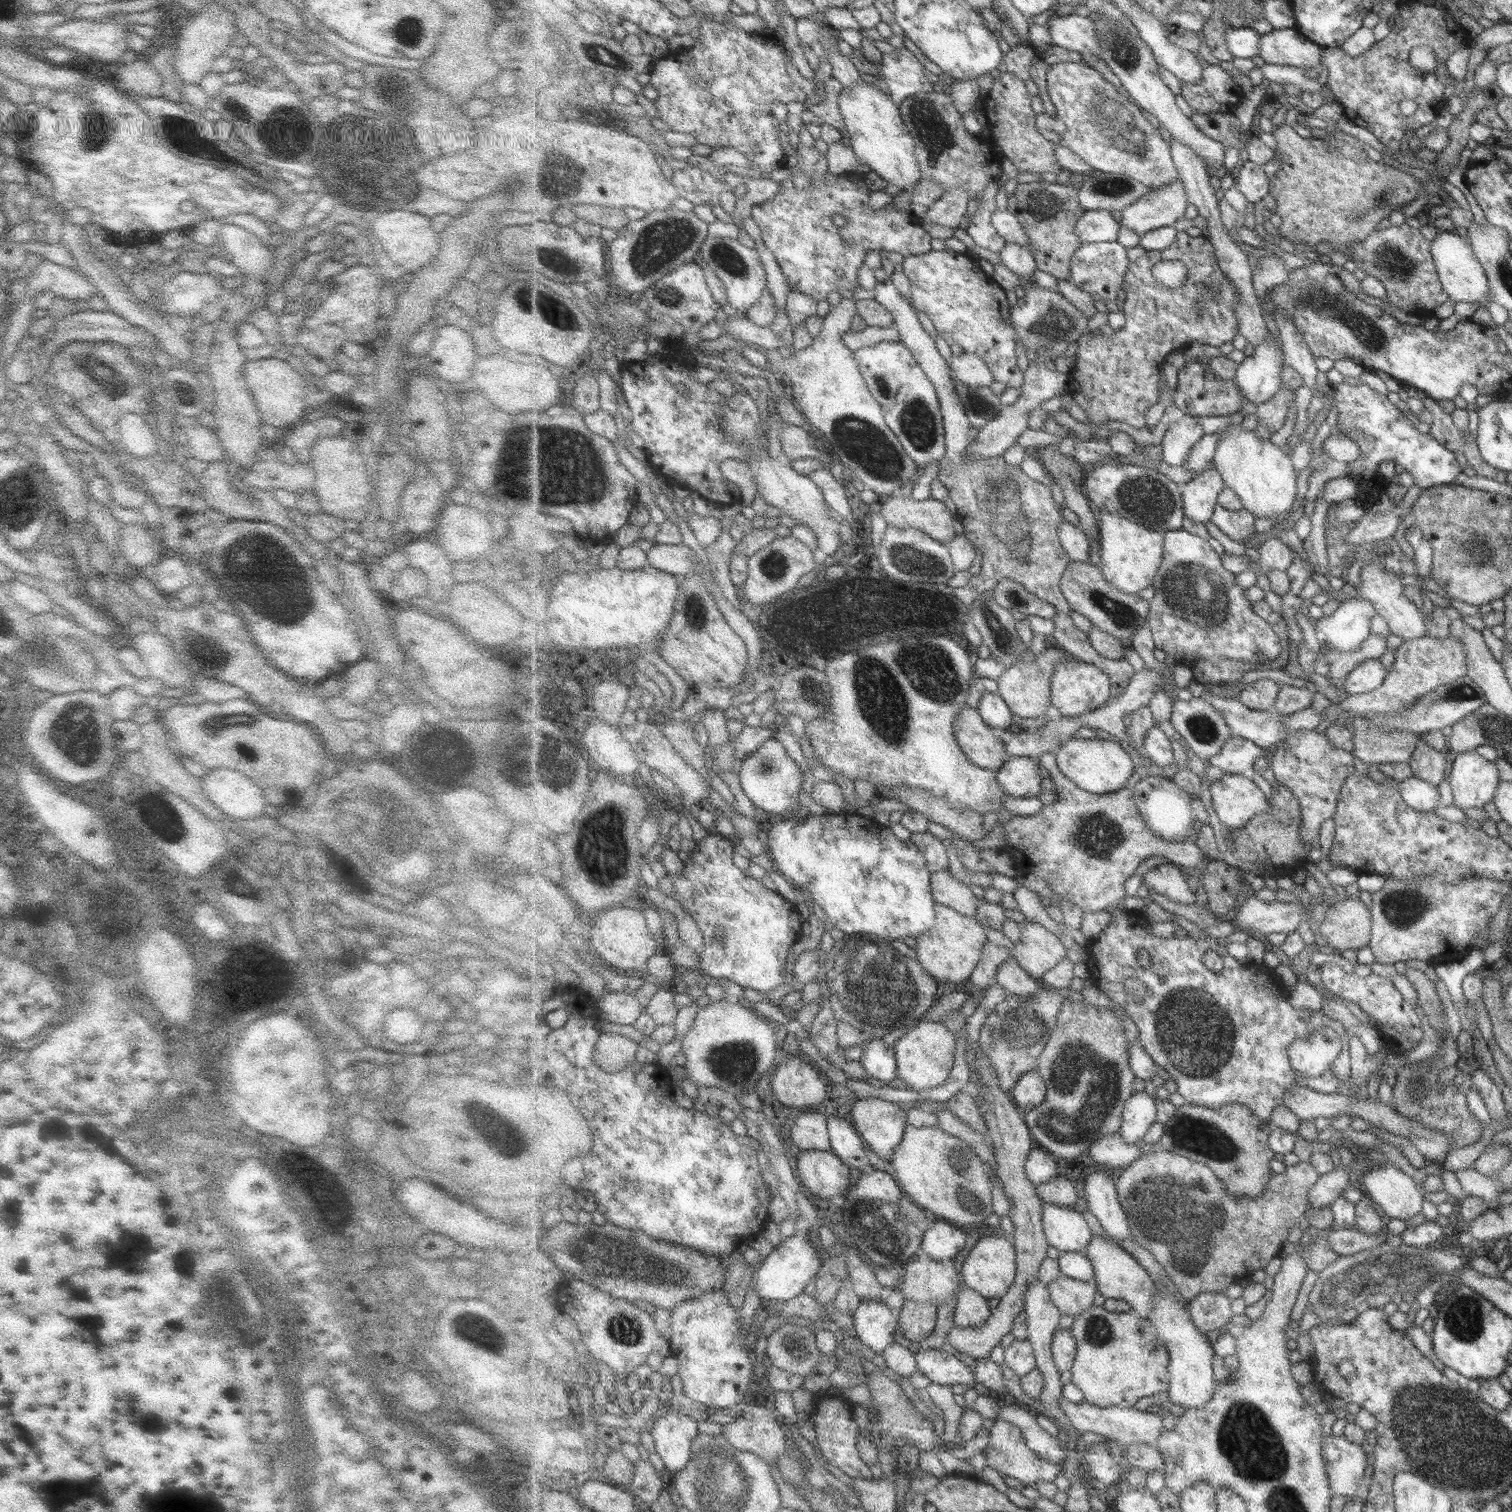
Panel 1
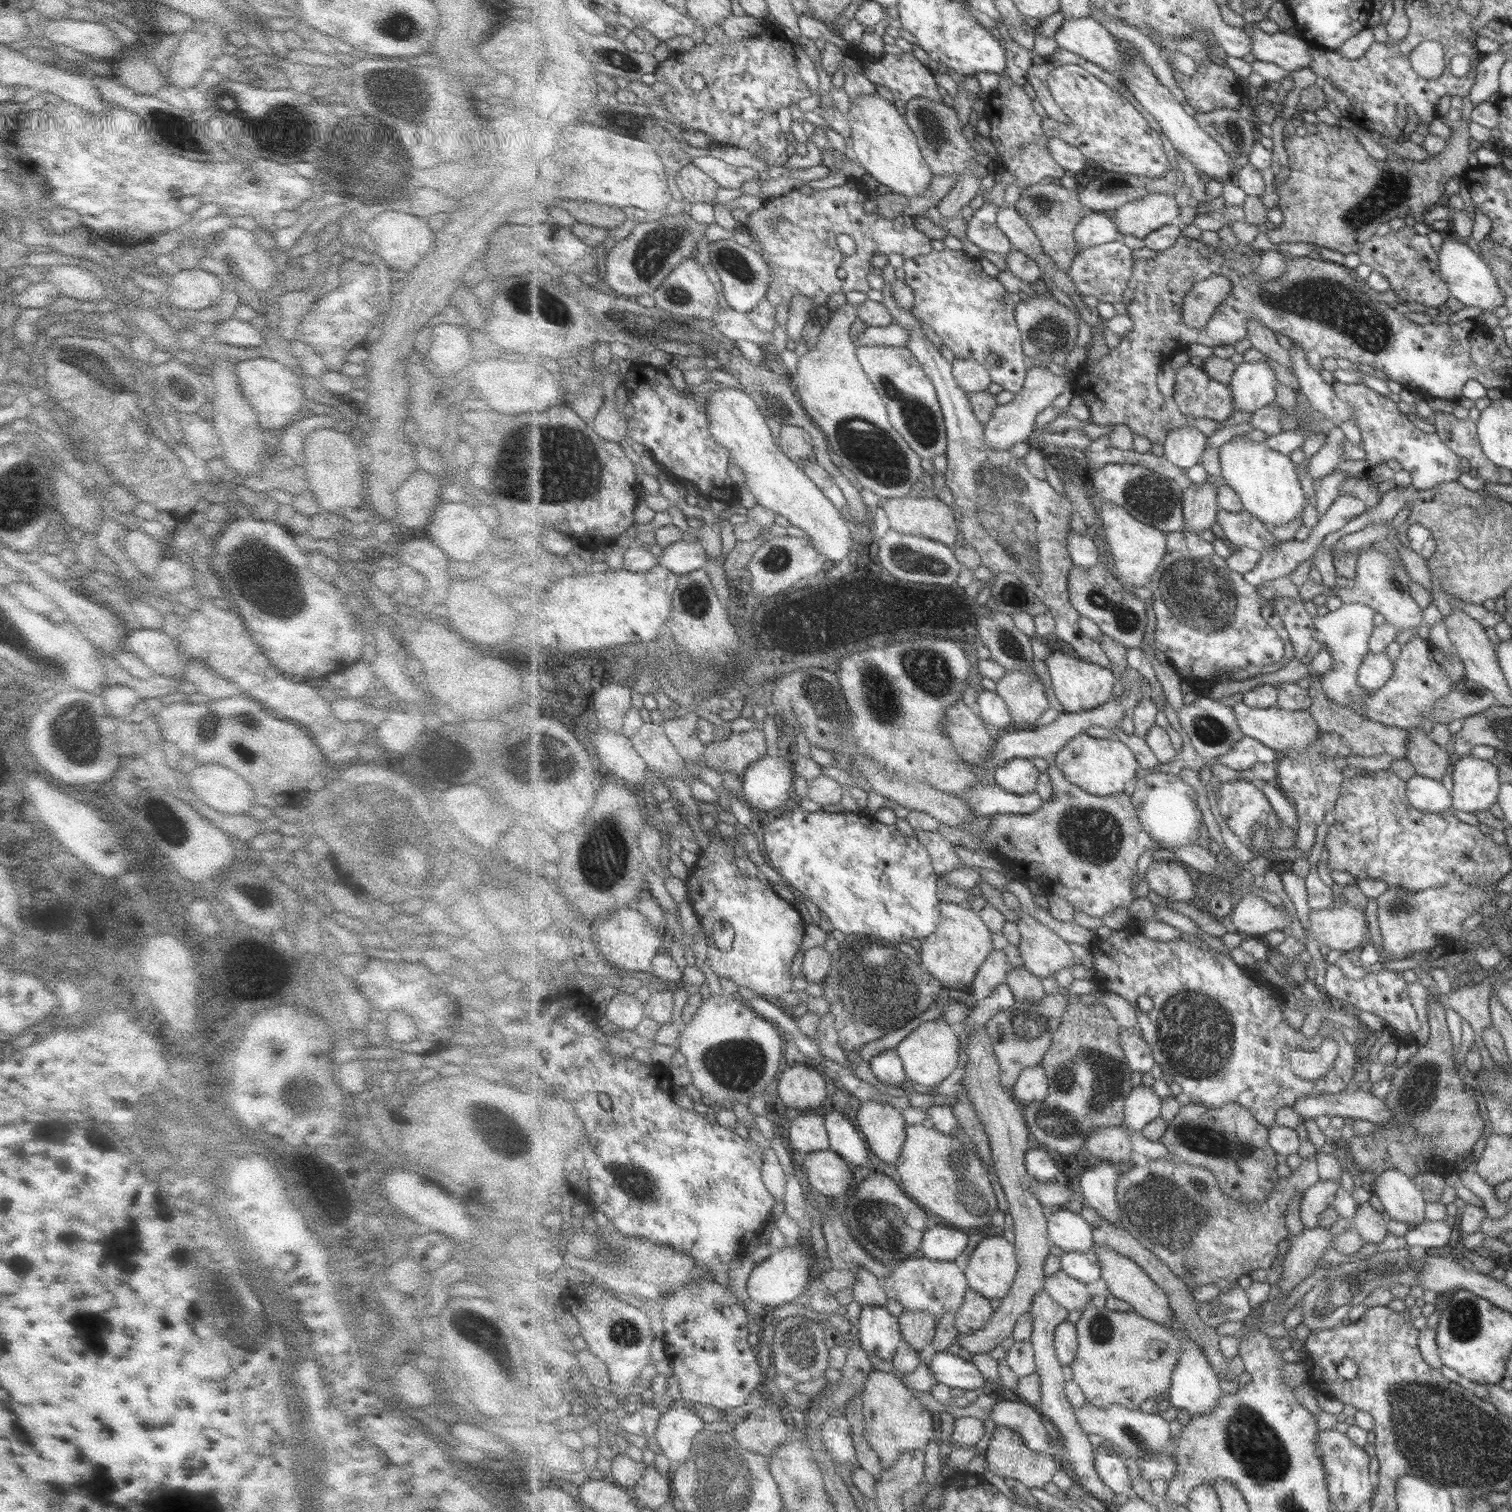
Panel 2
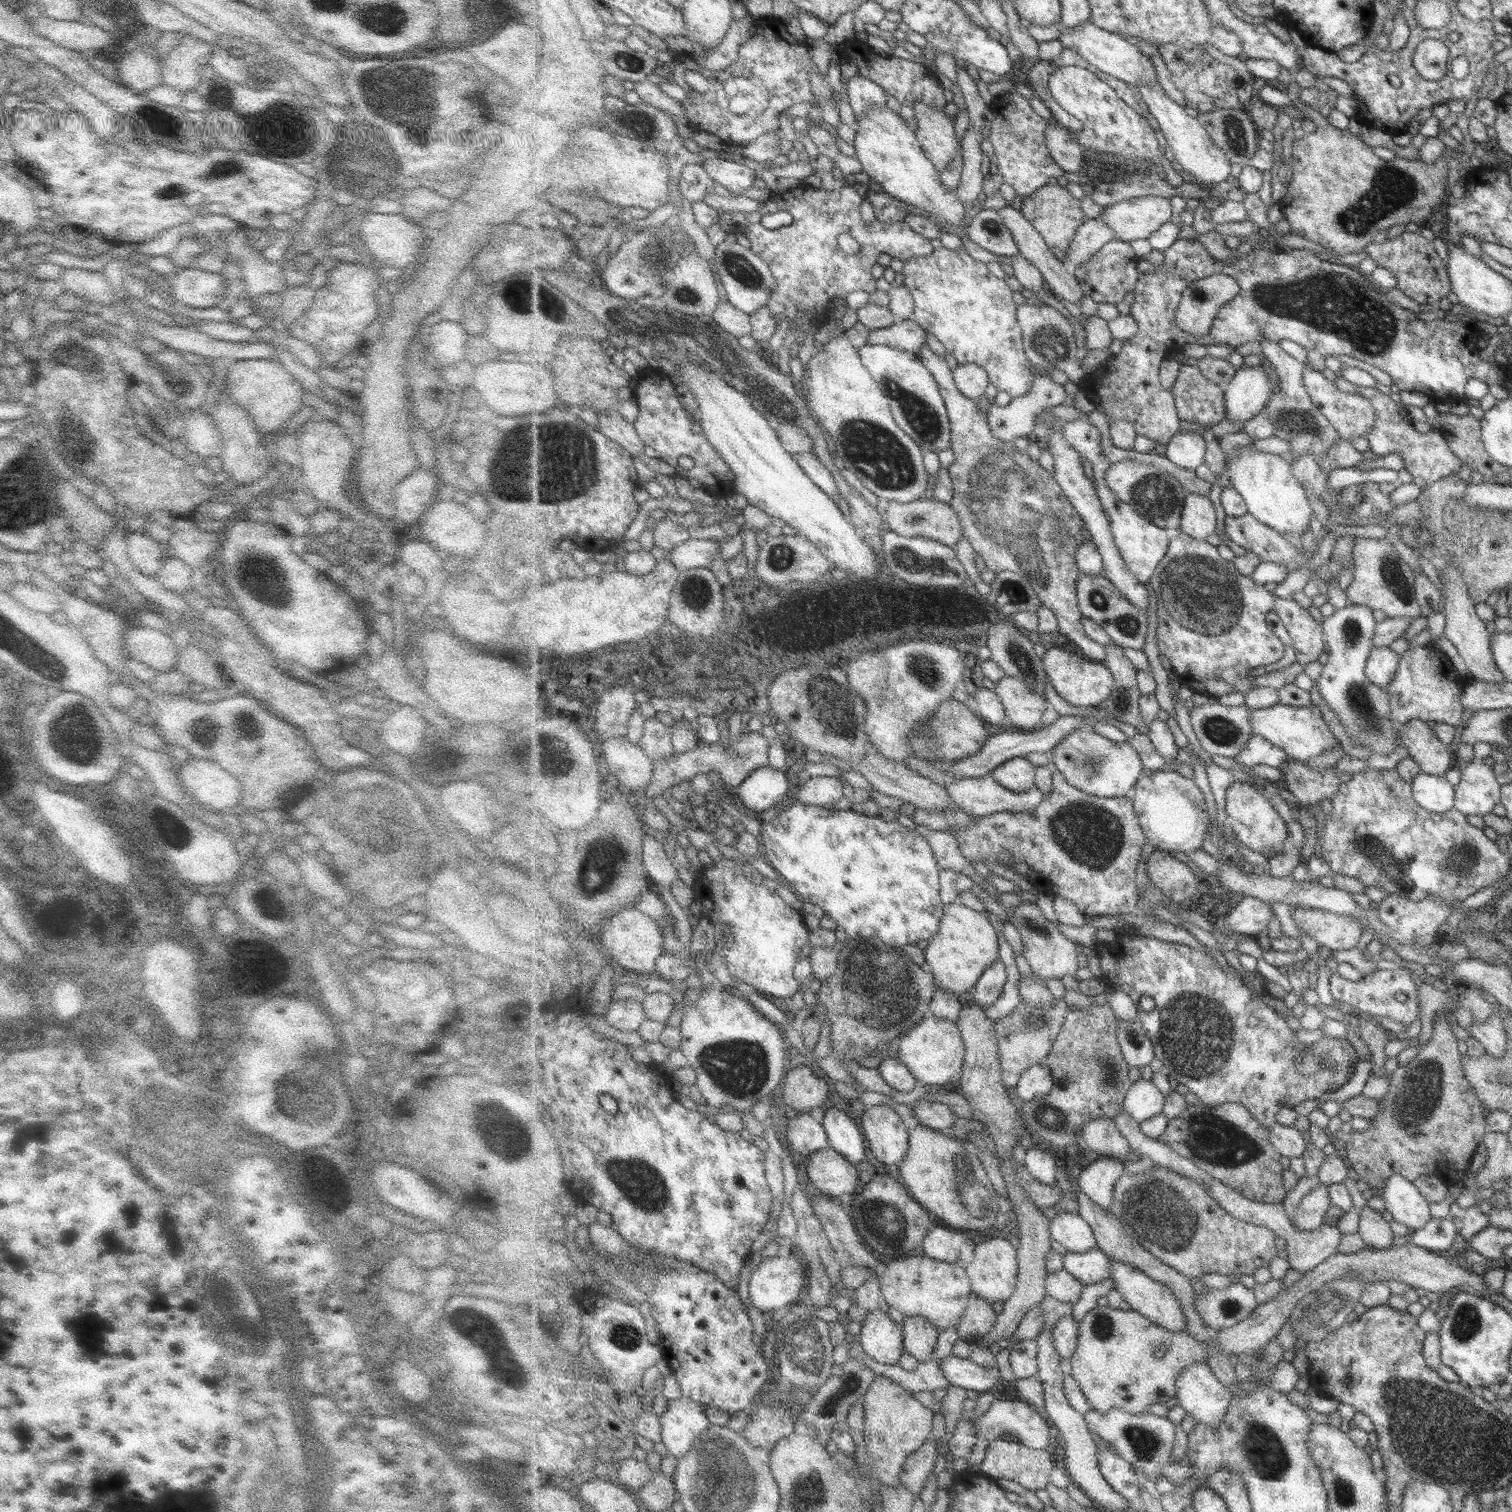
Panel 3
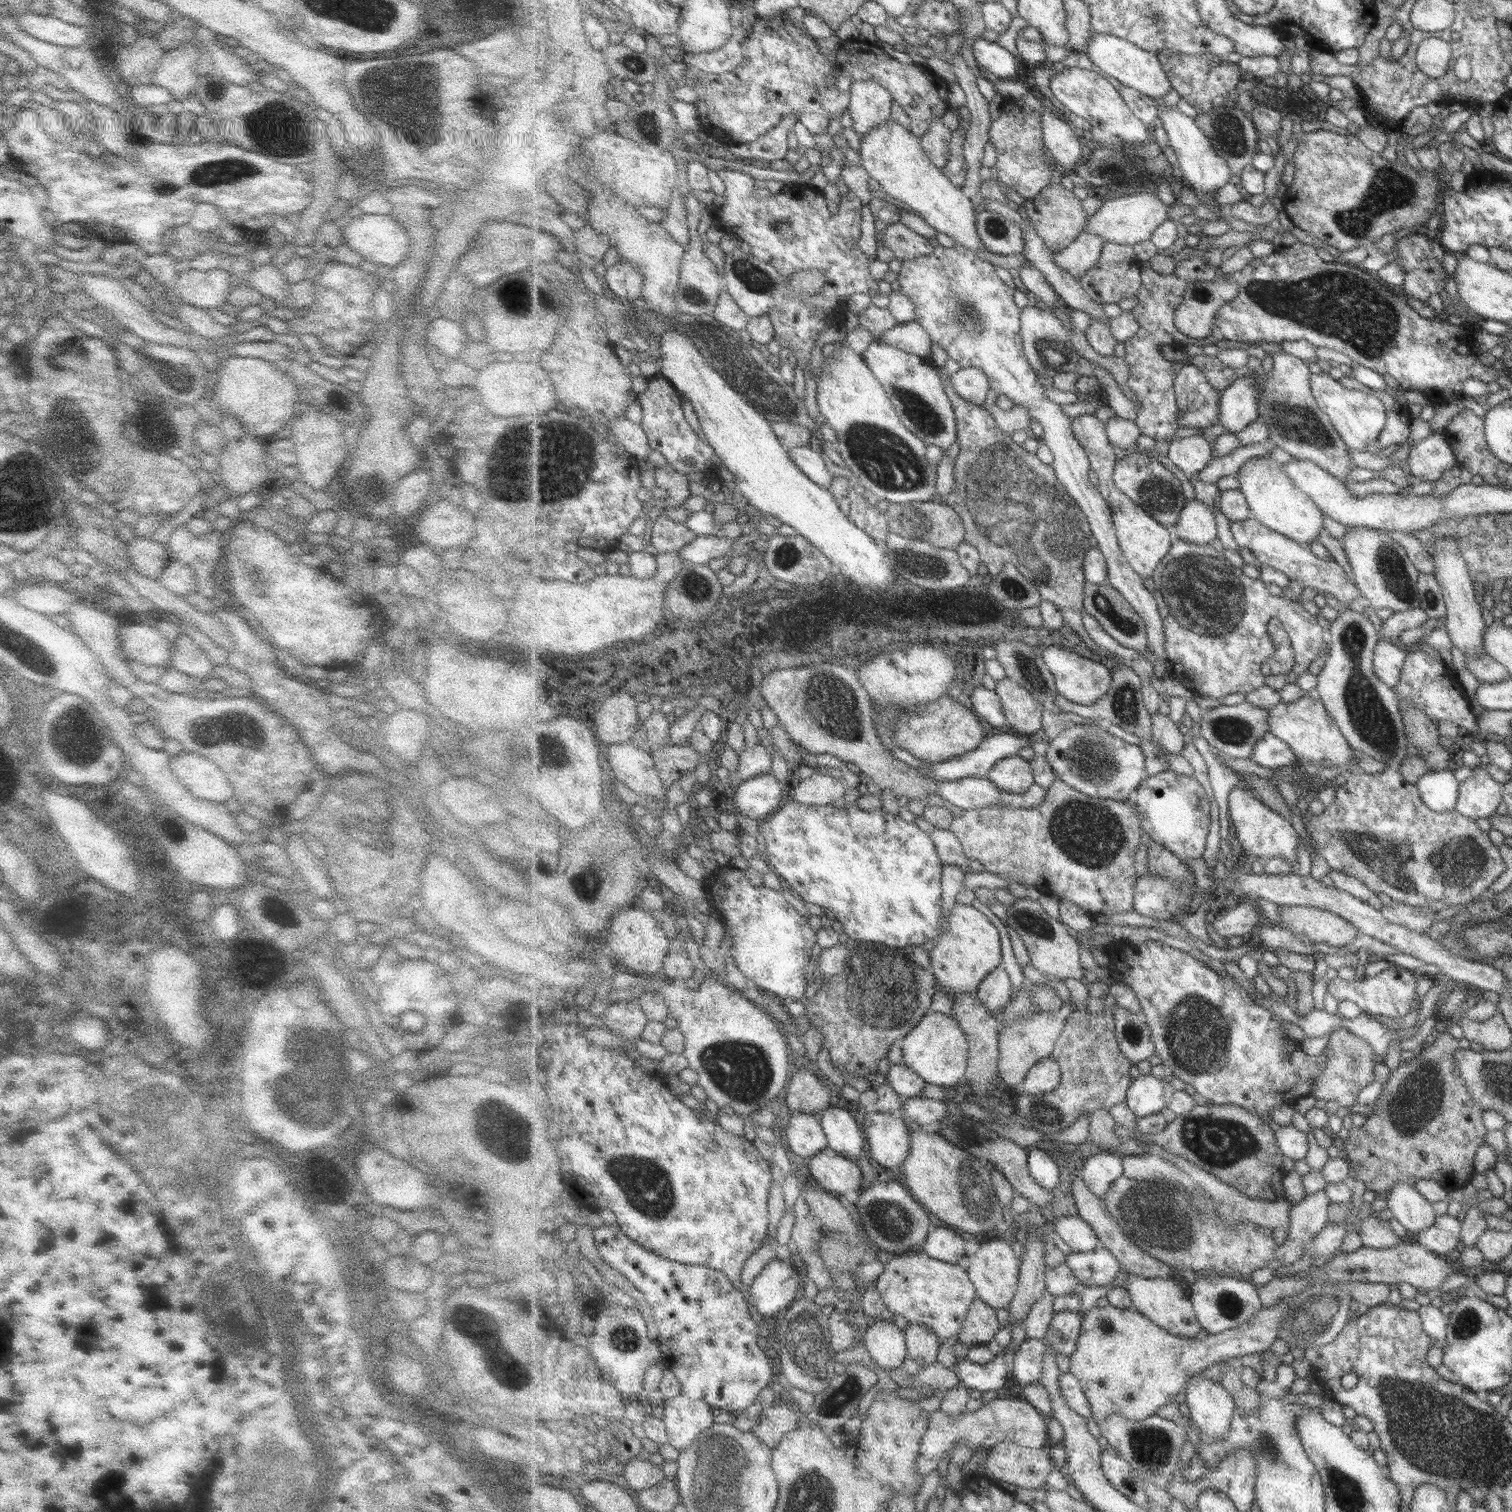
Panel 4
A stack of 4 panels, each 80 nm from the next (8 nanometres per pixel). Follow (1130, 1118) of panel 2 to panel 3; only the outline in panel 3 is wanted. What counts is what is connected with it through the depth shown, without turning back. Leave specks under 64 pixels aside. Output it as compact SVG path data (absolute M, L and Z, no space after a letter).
M1141 1078L1132 1083L1124 1103L1124 1112L1141 1124L1161 1115L1165 1100L1166 1095L1152 1081Z

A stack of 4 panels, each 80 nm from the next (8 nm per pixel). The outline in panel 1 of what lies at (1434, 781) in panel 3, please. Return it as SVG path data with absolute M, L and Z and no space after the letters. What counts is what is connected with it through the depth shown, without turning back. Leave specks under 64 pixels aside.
M1415 776L1400 781L1400 791L1406 804L1418 812L1429 813L1441 806L1437 786Z

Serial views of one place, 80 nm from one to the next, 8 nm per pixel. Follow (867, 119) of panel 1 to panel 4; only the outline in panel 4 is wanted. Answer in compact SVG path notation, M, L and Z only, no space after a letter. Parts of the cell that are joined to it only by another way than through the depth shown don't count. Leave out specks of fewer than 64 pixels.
M888 120L882 126L869 130L863 136L859 149L862 165L879 182L881 190L909 206L939 233L954 238L957 245L973 252L989 250L978 233L978 213L975 212L973 198L968 197L963 188L955 185L942 168L930 159L922 148L922 140L910 130L896 121Z

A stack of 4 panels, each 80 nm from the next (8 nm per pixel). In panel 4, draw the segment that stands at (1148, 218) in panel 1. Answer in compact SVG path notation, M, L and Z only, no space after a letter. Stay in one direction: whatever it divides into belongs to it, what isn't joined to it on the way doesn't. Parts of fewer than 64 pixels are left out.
M1145 191L1106 200L1098 211L1090 216L1086 230L1100 236L1105 243L1134 247L1140 242L1150 241L1159 226L1169 219L1169 205L1163 204L1157 193Z

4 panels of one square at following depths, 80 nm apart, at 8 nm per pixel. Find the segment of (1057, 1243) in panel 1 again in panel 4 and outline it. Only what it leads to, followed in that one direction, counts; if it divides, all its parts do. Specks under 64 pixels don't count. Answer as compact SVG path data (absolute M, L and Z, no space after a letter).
M1079 1216L1060 1218L1055 1232L1061 1235L1073 1252L1091 1252L1102 1246L1094 1228Z

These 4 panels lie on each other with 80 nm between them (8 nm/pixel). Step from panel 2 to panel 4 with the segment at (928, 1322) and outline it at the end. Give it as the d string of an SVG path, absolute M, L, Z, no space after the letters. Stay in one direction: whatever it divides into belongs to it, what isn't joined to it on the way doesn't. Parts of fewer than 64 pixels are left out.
M908 1324L906 1327L906 1345L908 1356L920 1367L937 1363L941 1341L929 1327Z

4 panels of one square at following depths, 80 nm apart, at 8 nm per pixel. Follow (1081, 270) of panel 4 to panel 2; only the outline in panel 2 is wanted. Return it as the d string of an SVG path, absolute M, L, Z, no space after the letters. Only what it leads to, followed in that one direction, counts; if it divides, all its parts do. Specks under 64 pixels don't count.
M1087 212L1076 227L1074 235L1078 243L1078 252L1083 252L1086 248L1117 240L1120 232L1117 224L1112 220L1111 213Z

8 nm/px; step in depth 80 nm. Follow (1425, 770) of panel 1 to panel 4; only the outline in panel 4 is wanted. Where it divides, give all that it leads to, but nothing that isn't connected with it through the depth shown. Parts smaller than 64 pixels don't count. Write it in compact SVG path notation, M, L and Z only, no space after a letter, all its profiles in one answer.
M1405 705L1402 713L1411 744L1421 749L1417 756L1423 758L1432 771L1450 768L1452 754L1446 751L1446 744L1438 735L1436 723L1415 705Z

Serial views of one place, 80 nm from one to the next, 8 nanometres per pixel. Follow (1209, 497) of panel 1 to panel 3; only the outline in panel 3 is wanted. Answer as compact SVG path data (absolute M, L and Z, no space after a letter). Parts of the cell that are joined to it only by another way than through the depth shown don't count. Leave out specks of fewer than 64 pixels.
M1188 493L1182 510L1182 532L1195 540L1207 540L1217 530L1217 512L1204 494Z

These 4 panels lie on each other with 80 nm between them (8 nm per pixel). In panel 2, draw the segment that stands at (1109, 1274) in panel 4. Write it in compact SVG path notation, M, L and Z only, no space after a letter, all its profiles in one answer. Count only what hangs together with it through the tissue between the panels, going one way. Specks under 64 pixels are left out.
M1094 1250L1086 1253L1065 1253L1061 1257L1063 1272L1088 1285L1102 1278L1102 1268L1099 1257Z

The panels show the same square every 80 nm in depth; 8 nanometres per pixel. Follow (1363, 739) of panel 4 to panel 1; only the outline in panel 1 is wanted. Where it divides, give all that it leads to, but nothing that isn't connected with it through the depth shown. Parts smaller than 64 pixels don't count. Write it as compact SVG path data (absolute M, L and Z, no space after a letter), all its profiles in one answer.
M1349 598L1331 616L1311 621L1318 638L1331 649L1356 652L1372 635L1371 622L1376 615L1371 601Z

